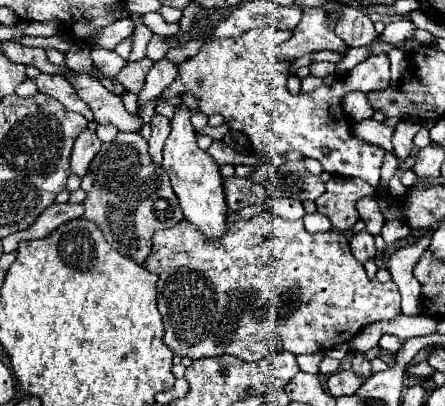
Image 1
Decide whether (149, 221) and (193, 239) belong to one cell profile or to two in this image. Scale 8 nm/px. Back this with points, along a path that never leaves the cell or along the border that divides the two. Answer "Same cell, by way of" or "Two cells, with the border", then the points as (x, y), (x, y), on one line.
Two cells, with the border (143, 265), (147, 256), (151, 254), (151, 250), (154, 250), (152, 241), (155, 232), (174, 228), (177, 224), (183, 222), (184, 219)

